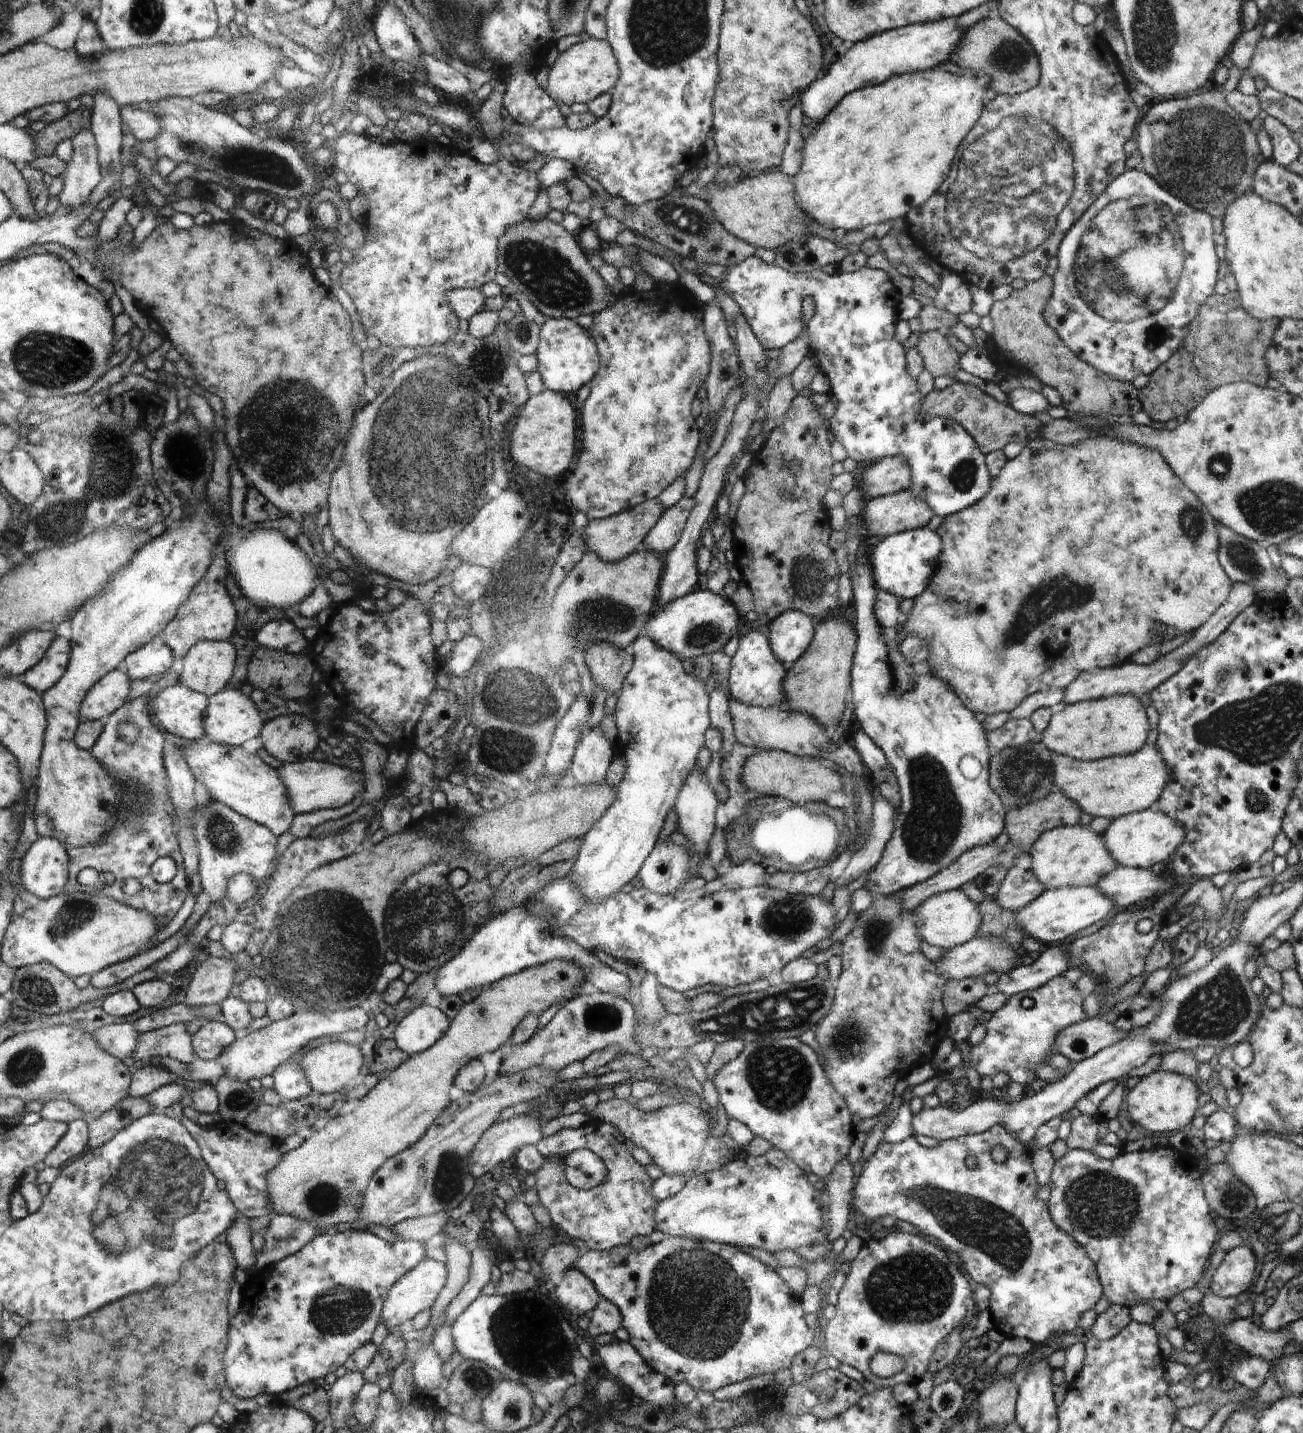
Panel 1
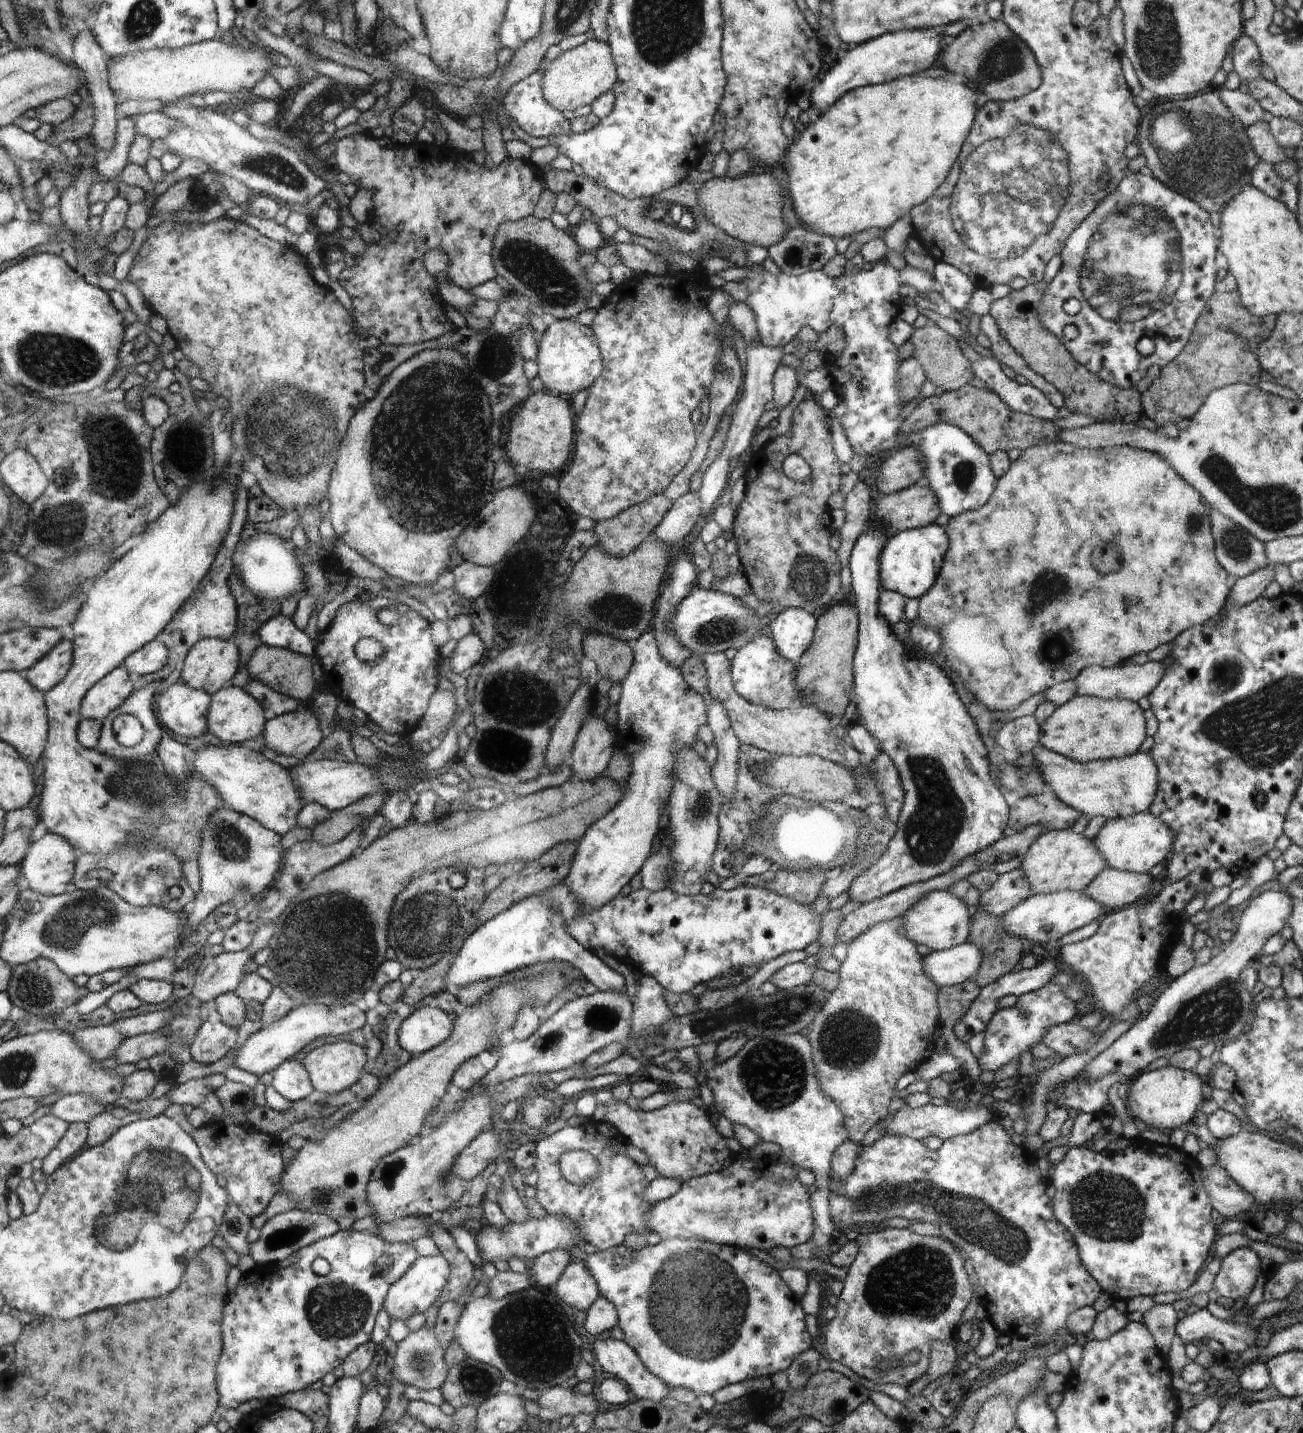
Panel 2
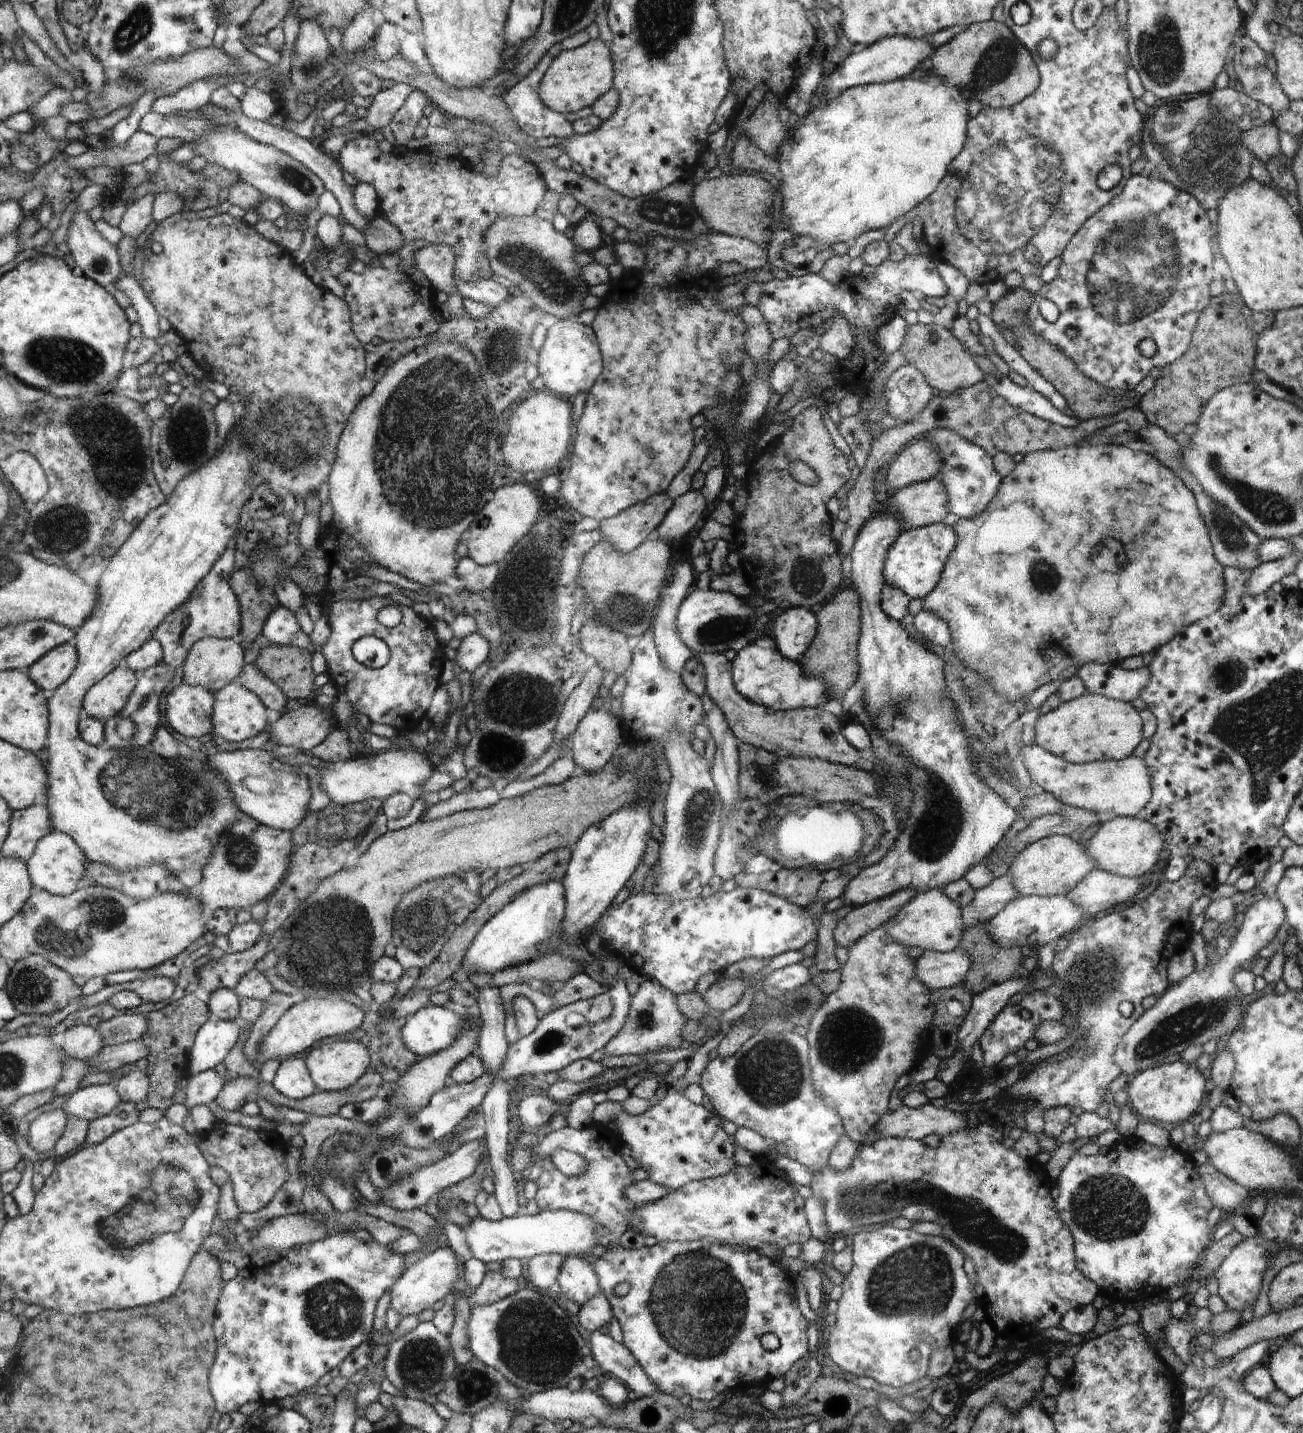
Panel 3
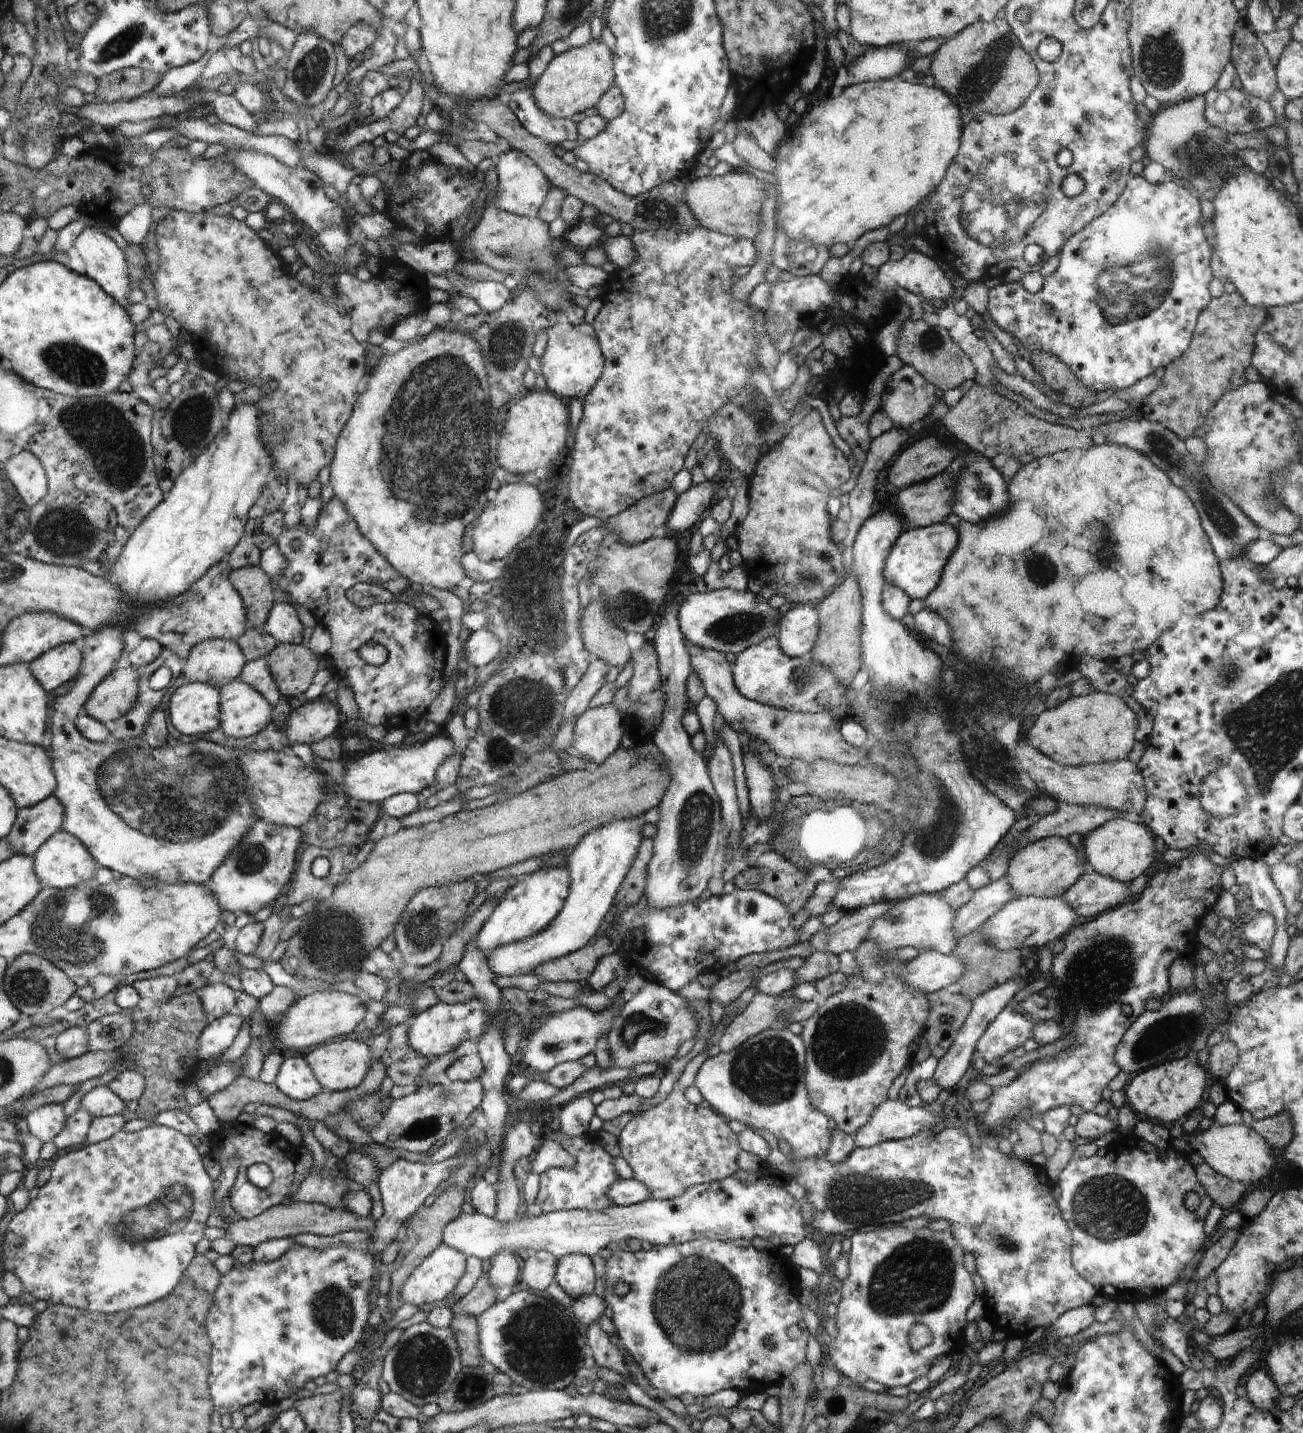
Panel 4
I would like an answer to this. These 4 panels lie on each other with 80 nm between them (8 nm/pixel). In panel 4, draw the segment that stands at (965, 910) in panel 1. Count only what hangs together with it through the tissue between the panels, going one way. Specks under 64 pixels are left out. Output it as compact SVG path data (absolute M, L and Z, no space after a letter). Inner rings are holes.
M924 893L900 899L880 918L877 918L868 931L867 938L875 941L884 951L912 946L919 951L938 951L950 955L954 952L958 937L955 935L954 906L944 898L943 893Z

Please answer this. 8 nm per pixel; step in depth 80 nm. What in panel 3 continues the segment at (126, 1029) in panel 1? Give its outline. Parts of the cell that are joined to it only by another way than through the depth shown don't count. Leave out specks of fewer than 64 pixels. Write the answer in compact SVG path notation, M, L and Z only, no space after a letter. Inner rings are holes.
M76 1025L65 1033L63 1049L74 1058L89 1061L106 1047L104 1041L95 1026Z

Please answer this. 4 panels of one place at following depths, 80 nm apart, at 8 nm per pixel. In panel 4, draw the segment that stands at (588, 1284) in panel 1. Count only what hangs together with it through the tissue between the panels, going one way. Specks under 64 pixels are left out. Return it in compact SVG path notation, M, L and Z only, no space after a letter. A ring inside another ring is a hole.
M580 1253L560 1257L554 1278L554 1282L560 1284L571 1299L592 1294L596 1284L596 1274L590 1258Z

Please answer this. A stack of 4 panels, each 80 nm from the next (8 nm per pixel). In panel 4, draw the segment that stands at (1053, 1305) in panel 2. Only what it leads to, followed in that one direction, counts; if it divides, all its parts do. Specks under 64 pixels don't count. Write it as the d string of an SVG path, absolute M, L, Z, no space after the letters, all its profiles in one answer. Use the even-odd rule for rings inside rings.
M965 1126L959 1128L943 1128L939 1133L932 1133L931 1130L922 1129L920 1132L905 1139L884 1141L876 1146L870 1148L854 1147L840 1162L833 1163L829 1161L824 1155L821 1157L815 1156L815 1158L802 1159L792 1158L788 1156L795 1166L796 1176L795 1178L790 1176L789 1179L796 1180L802 1188L805 1188L806 1195L804 1200L808 1201L808 1204L812 1210L812 1216L814 1218L813 1227L820 1233L820 1237L836 1236L836 1234L848 1234L849 1232L856 1232L864 1226L876 1226L876 1228L882 1226L900 1225L902 1220L908 1220L908 1218L918 1218L918 1216L928 1216L930 1220L944 1219L949 1222L951 1226L950 1232L955 1236L955 1239L959 1241L964 1249L968 1252L972 1252L975 1256L977 1273L982 1277L985 1284L984 1302L986 1304L986 1310L984 1316L990 1320L994 1326L994 1330L1002 1330L1007 1335L1007 1338L1018 1337L1024 1340L1030 1332L1035 1328L1048 1329L1048 1326L1052 1324L1061 1314L1064 1314L1067 1310L1078 1308L1084 1305L1090 1305L1092 1298L1098 1293L1095 1289L1095 1285L1091 1281L1082 1278L1071 1261L1071 1246L1072 1235L1070 1229L1064 1219L1062 1218L1058 1206L1056 1206L1056 1200L1052 1198L1050 1190L1048 1190L1048 1184L1046 1180L1049 1174L1046 1174L1047 1169L1045 1165L1028 1166L1024 1162L1020 1162L1020 1159L1011 1158L1009 1154L1002 1154L998 1150L998 1142L994 1140L994 1136L983 1136L984 1131L990 1131L984 1127L981 1127L981 1146L979 1148L973 1148L968 1136L968 1132L965 1130Z

